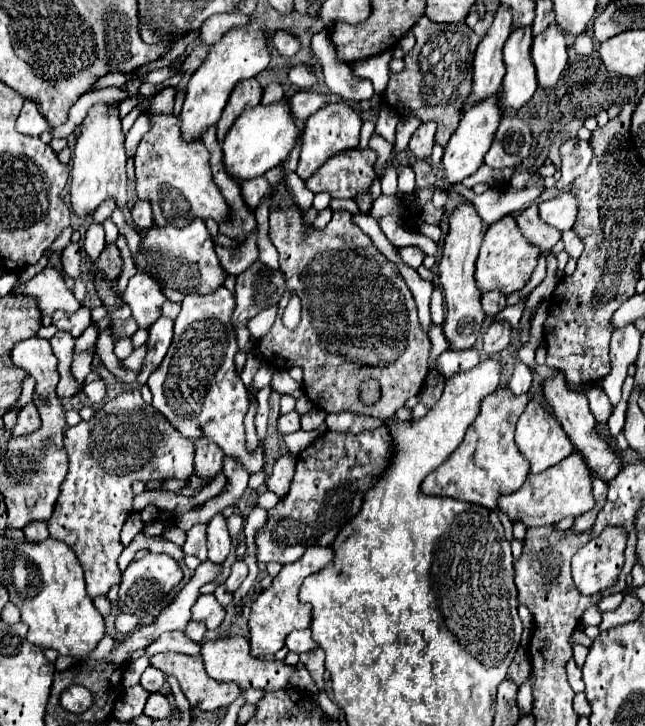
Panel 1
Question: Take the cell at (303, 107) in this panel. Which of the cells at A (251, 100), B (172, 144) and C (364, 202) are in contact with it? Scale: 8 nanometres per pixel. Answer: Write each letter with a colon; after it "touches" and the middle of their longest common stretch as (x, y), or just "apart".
A: apart
B: apart
C: apart

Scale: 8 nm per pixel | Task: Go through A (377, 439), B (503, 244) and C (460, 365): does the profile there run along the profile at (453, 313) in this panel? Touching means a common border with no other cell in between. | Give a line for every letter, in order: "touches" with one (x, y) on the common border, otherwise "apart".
A: apart
B: touches (475, 262)
C: touches (460, 350)

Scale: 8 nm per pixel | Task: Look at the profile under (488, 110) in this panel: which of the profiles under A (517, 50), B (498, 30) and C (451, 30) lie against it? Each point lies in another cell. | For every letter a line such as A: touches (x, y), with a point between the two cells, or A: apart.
A: touches (498, 104)
B: touches (480, 101)
C: touches (455, 129)

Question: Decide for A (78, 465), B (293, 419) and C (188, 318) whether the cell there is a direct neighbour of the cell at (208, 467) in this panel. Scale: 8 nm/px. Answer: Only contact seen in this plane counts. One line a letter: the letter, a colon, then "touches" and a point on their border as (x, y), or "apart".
A: touches (194, 457)
B: apart
C: touches (214, 442)

